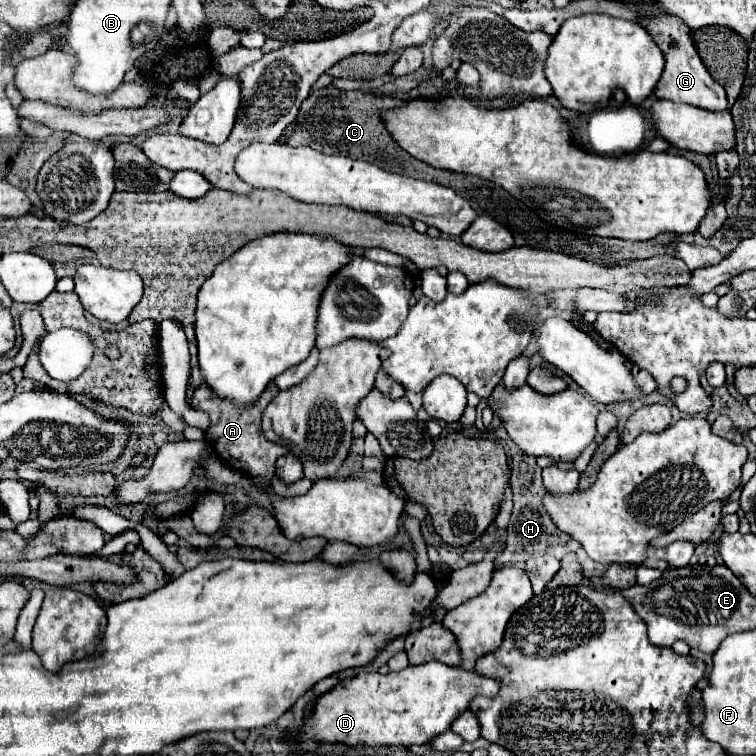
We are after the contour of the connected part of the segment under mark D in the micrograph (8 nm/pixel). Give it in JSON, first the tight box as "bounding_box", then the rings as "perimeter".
{"bounding_box":[300,660,500,748],"perimeter":[[[438,660],[408,666],[400,672],[360,672],[350,680],[338,682],[316,700],[310,720],[302,726],[300,740],[310,748],[314,744],[366,744],[366,746],[414,746],[428,744],[468,710],[474,696],[496,696],[500,682],[464,670],[446,666]]]}

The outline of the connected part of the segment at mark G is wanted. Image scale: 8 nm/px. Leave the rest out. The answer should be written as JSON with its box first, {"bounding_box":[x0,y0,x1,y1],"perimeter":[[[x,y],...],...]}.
{"bounding_box":[640,4,728,112],"perimeter":[[[642,4],[640,12],[646,16],[642,20],[642,26],[650,32],[650,36],[654,38],[654,42],[662,48],[662,52],[666,56],[666,68],[654,90],[656,98],[666,98],[666,100],[672,100],[678,104],[692,104],[692,106],[698,106],[698,108],[704,108],[710,112],[728,110],[726,92],[716,80],[712,80],[706,66],[702,64],[700,56],[694,48],[694,42],[690,38],[690,30],[684,30],[684,26],[680,26],[680,22],[676,22],[676,18],[664,18],[664,14],[656,14],[656,10],[648,8],[648,4]]]}

